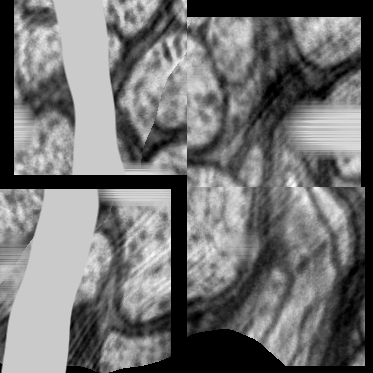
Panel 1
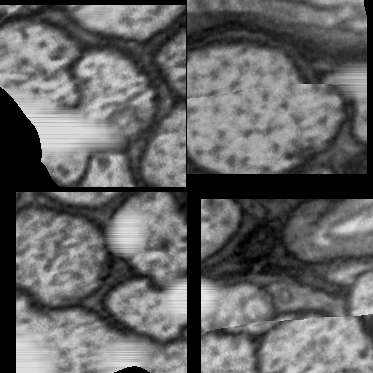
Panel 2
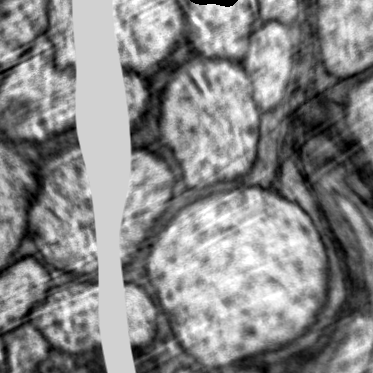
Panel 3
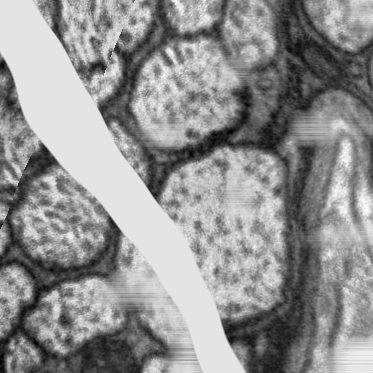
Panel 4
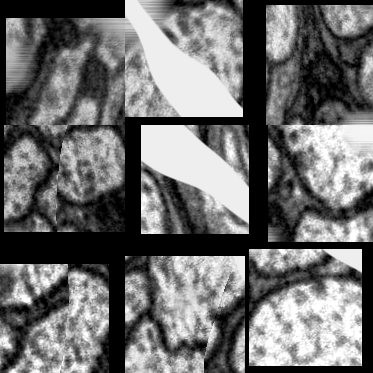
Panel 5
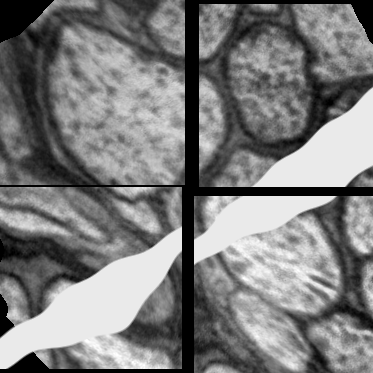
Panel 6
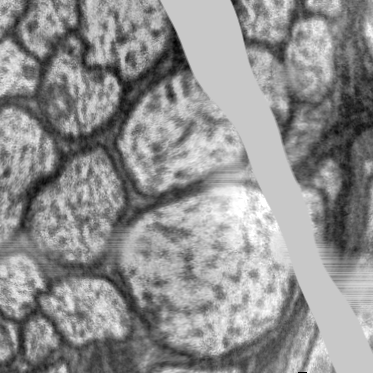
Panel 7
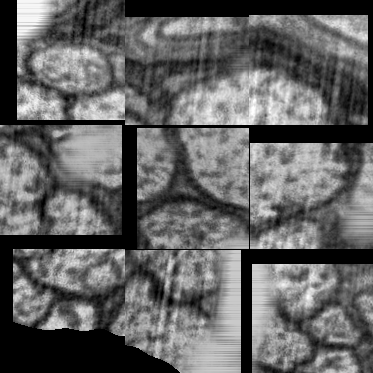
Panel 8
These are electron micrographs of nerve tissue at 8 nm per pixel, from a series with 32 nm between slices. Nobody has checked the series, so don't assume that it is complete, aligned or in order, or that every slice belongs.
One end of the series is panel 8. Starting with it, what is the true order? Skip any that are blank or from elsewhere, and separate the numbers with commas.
8, 4, 2, 7, 1, 6, 3, 5

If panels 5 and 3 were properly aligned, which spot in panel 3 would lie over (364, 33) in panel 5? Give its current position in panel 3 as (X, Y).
(358, 71)

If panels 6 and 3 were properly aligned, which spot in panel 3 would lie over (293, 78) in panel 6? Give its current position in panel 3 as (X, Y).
(57, 196)

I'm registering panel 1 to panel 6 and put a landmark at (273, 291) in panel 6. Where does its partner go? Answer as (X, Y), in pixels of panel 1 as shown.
(199, 64)

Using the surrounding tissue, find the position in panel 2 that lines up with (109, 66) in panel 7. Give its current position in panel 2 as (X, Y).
(70, 75)

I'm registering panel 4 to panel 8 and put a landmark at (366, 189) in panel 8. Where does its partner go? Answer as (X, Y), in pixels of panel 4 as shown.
(166, 369)

